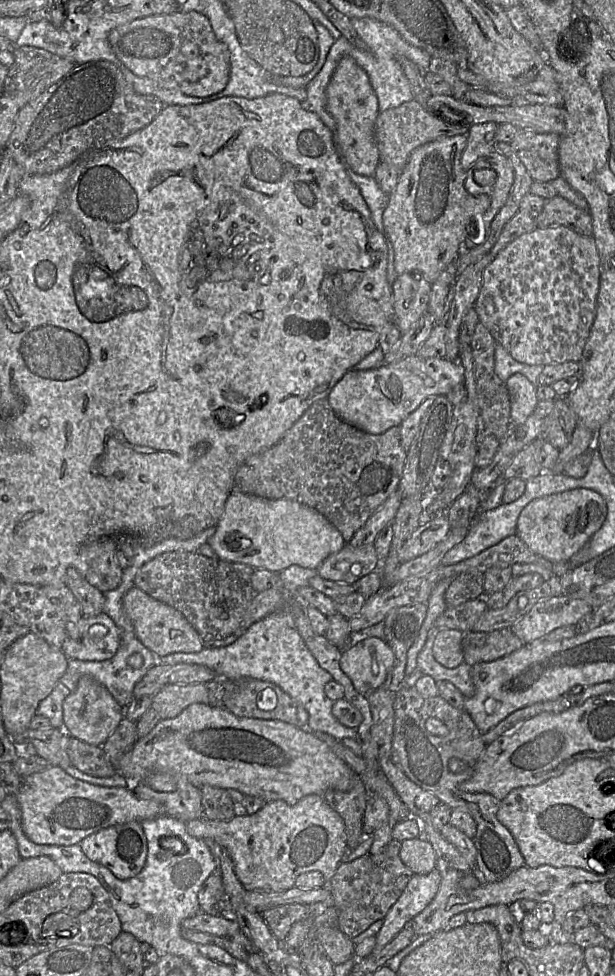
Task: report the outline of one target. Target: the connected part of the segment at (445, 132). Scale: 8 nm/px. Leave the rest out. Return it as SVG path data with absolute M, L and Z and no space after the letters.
M414 99L380 113L375 122L374 134L380 161L394 166L401 172L416 148L439 138L467 134L469 129L469 124L452 125L441 120Z

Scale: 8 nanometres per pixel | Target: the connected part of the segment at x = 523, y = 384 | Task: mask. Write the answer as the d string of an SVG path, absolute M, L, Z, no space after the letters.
M520 373L511 375L505 382L510 398L510 420L520 425L533 414L538 403L537 387Z

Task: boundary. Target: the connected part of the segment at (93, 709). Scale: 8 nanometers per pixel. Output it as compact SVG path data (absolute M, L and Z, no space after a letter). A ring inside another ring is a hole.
M82 676L76 689L63 702L63 723L66 733L94 746L102 746L123 719L122 708L110 692L90 676Z

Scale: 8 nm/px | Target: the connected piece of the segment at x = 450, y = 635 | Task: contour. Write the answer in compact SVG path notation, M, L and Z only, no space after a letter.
M436 629L433 645L434 658L446 668L456 668L463 661L464 632L454 629Z

